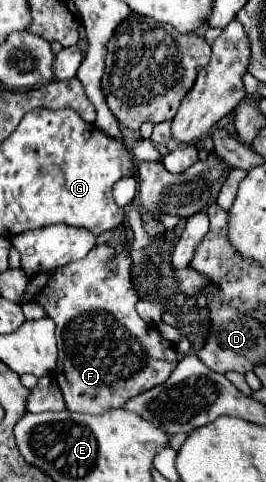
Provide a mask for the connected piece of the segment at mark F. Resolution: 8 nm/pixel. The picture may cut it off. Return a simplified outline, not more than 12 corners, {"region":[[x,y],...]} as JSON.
{"region":[[102,244],[32,276],[16,304],[56,322],[70,412],[164,384],[174,344],[134,308],[132,258]]}

